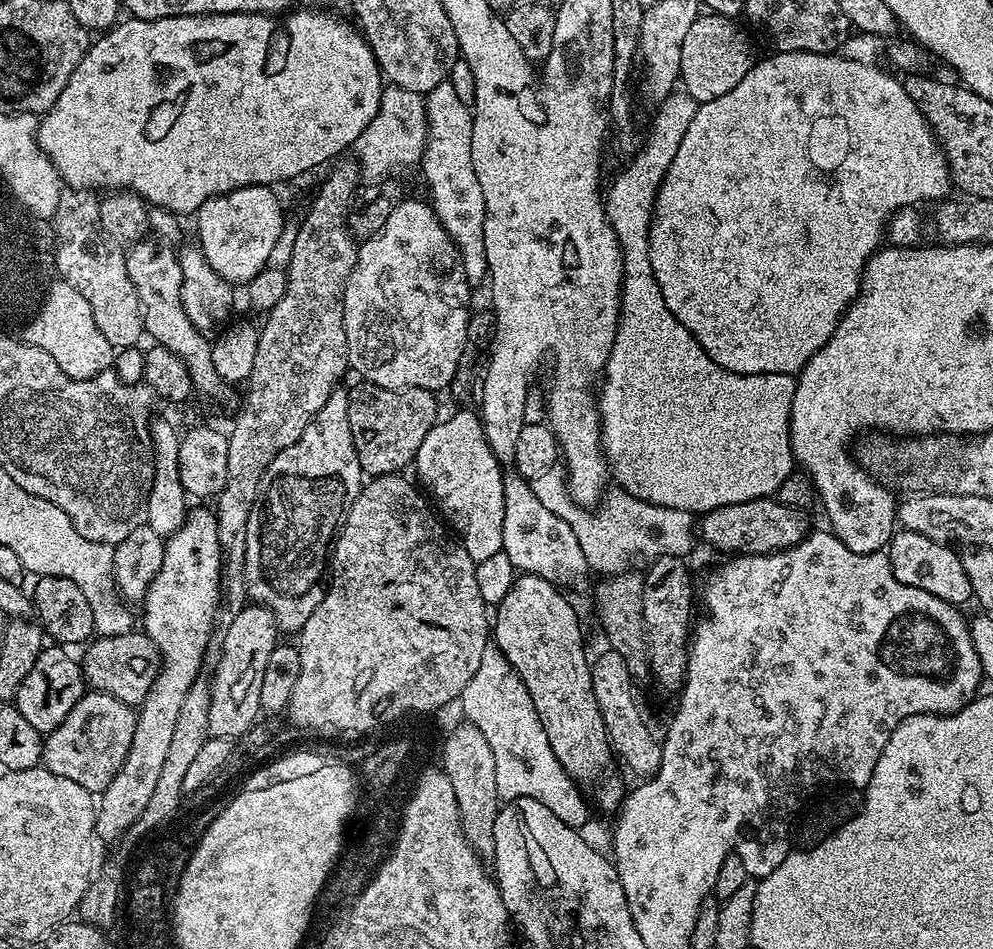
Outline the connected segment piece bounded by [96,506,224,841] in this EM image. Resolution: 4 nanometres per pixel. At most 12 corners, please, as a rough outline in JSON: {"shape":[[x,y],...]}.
{"shape":[[196,506],[164,545],[142,631],[160,672],[96,836],[146,810],[178,710],[222,608],[216,517]]}

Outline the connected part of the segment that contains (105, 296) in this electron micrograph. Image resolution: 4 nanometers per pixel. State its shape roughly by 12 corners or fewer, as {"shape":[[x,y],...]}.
{"shape":[[100,200],[59,204],[61,267],[116,350],[145,335],[125,253],[100,224]]}

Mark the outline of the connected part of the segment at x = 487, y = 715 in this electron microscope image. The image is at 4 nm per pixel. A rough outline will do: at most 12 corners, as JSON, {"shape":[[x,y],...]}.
{"shape":[[489,646],[458,704],[494,754],[501,801],[583,829],[522,678]]}

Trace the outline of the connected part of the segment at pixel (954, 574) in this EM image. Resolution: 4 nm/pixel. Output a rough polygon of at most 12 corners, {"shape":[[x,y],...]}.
{"shape":[[897,530],[886,555],[898,582],[964,606],[961,553]]}

